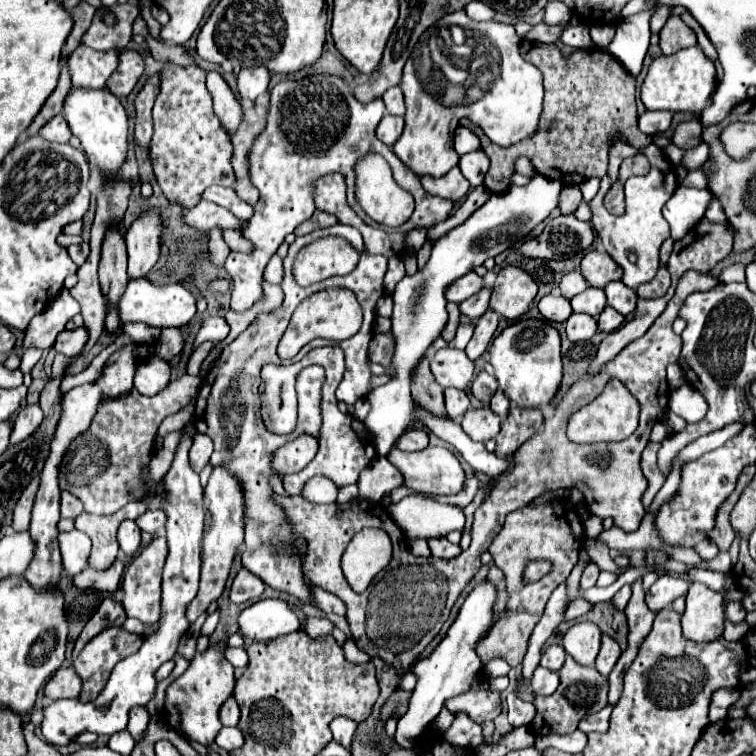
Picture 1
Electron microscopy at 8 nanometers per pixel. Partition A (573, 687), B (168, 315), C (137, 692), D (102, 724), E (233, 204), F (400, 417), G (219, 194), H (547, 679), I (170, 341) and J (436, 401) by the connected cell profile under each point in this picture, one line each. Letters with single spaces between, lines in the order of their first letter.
A
B
C D
E G
F
H
I
J

